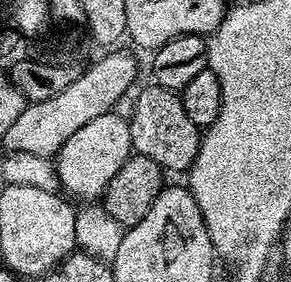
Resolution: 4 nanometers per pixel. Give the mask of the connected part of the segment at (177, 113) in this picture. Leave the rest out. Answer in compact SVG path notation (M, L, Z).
M155 82L149 83L140 93L135 93L136 101L132 104L132 116L127 117L133 153L153 159L165 173L187 173L196 161L200 149L202 130L182 110L179 95L173 89L160 88Z

